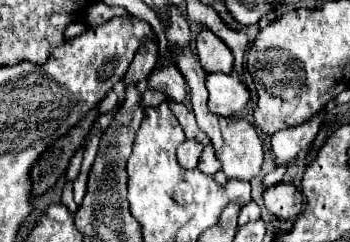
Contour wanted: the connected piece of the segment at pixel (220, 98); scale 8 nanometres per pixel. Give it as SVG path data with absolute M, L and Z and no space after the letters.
M209 74L209 110L219 116L239 116L249 104L249 92L235 74Z

